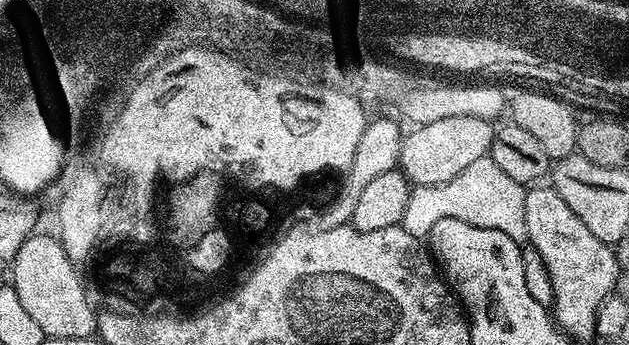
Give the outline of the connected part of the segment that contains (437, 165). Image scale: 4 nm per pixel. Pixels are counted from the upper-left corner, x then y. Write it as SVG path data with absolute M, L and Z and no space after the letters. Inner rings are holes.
M451 117L450 119L438 119L434 123L425 125L417 124L412 134L405 136L400 142L400 159L398 168L413 186L437 185L446 183L458 175L458 171L466 171L470 163L482 159L491 150L494 129L489 122L473 117Z

